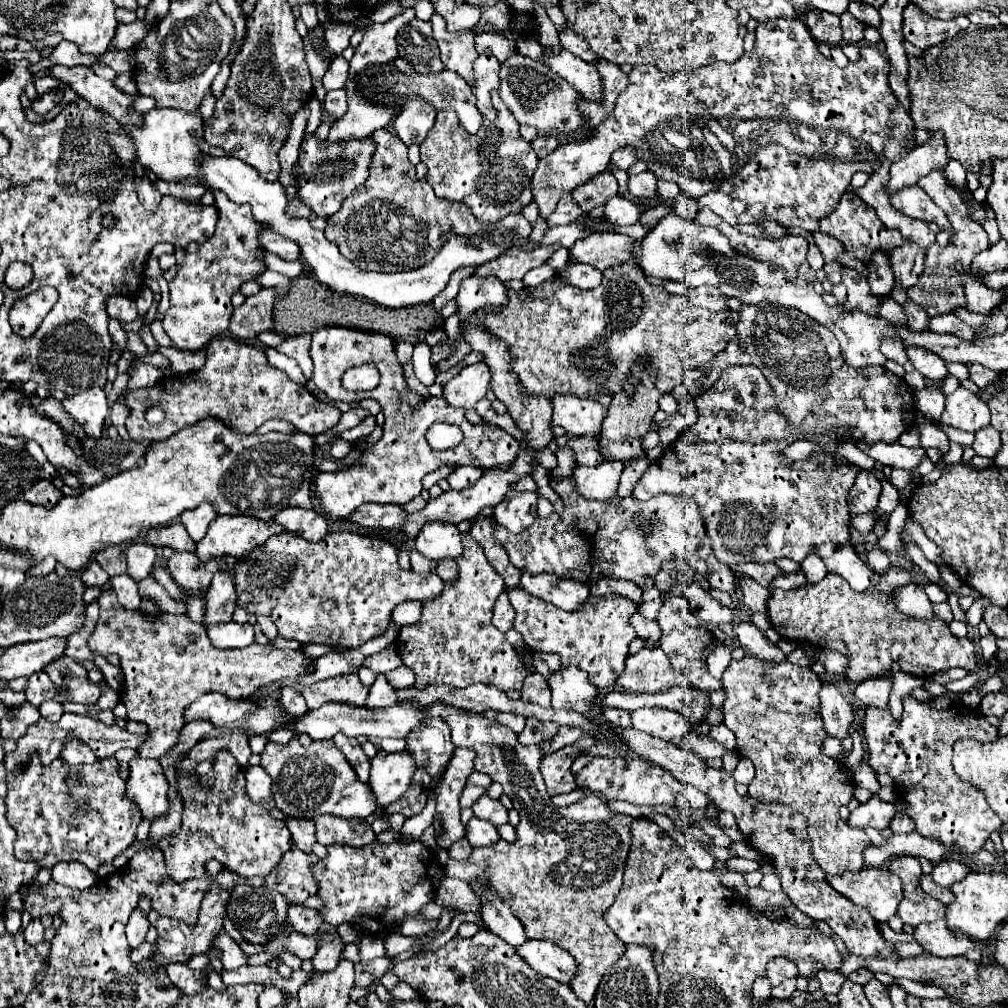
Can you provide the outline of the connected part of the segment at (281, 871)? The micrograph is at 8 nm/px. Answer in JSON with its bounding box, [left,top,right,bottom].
[267,849,319,903]

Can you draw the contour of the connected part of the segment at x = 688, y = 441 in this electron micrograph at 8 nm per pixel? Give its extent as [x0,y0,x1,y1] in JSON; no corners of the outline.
[633,365,879,591]

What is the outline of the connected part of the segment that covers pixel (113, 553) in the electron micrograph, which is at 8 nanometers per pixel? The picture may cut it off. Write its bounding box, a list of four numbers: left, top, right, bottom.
[95,547,127,575]

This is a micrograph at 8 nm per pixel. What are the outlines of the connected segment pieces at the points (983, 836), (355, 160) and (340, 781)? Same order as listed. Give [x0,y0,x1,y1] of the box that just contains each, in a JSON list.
[[863,695,1003,859],[297,133,375,217],[261,739,377,819]]

